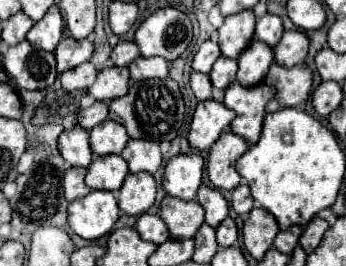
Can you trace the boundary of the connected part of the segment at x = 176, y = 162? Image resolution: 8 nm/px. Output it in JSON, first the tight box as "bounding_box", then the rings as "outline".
{"bounding_box":[164,153,204,201],"outline":[[[198,153],[176,155],[164,167],[164,191],[172,197],[192,201],[202,183],[204,159]]]}

